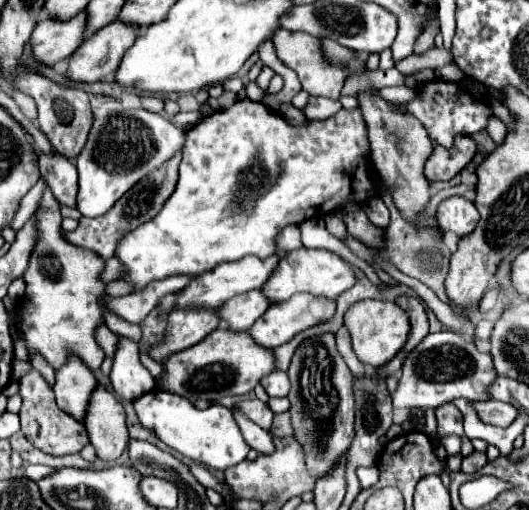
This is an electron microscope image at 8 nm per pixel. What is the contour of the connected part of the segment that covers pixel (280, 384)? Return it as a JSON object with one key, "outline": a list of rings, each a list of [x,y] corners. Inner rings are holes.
{"outline":[[[278,369],[274,373],[270,373],[270,377],[264,377],[260,381],[260,385],[268,393],[268,397],[286,397],[288,389],[290,389],[288,375],[284,371],[278,371]]]}

